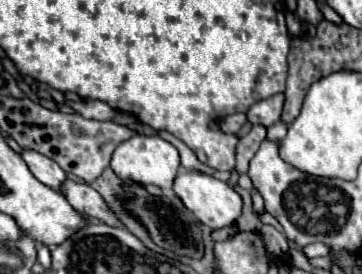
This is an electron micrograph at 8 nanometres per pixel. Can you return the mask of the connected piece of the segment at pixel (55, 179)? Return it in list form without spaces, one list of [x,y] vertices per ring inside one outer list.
[[[21,151],[21,157],[25,159],[25,163],[29,165],[31,173],[47,187],[55,189],[55,191],[63,191],[63,183],[67,181],[67,173],[53,163],[49,157],[37,153],[37,151]]]

